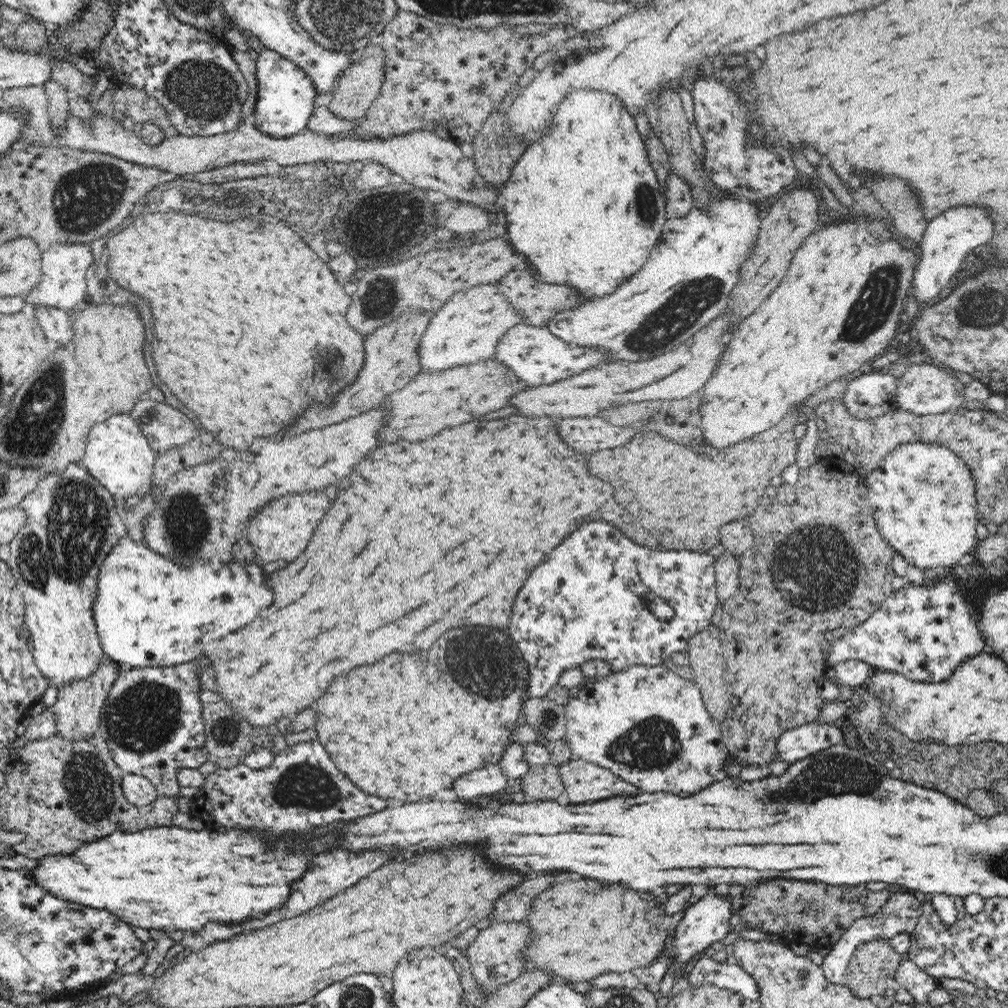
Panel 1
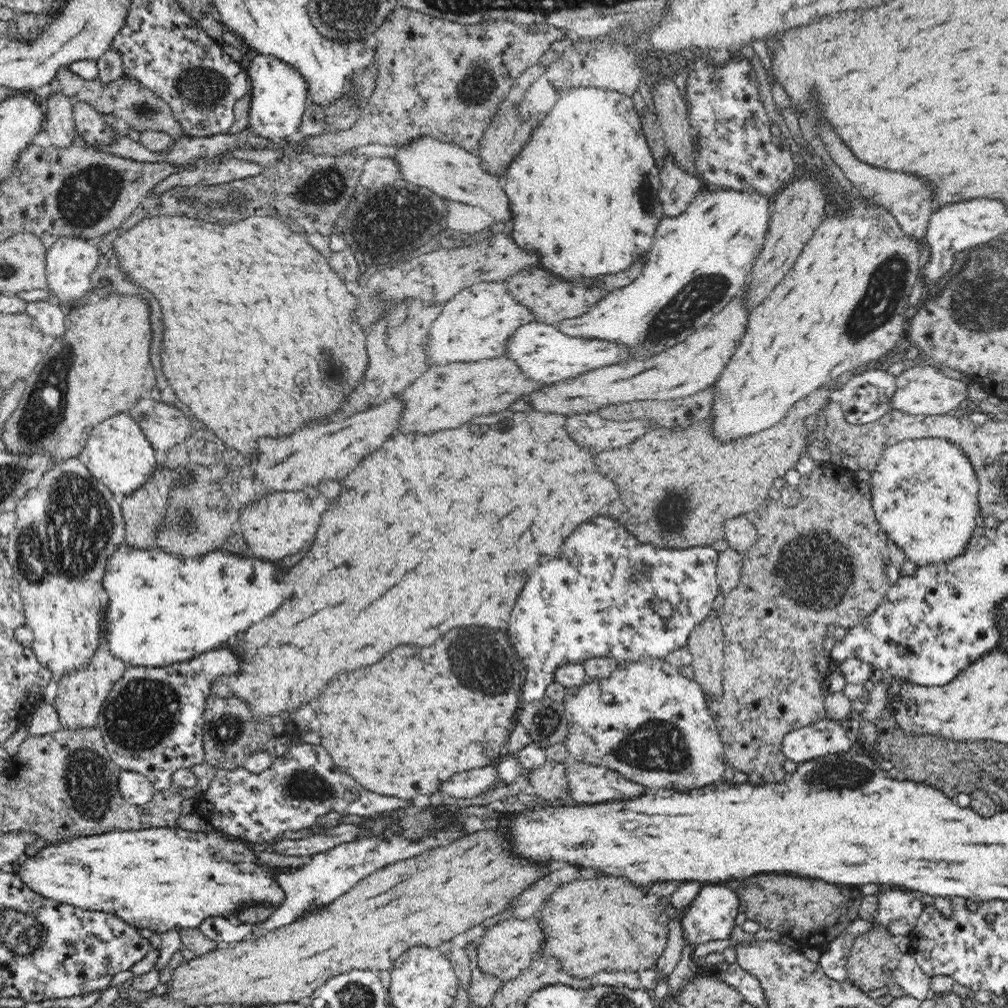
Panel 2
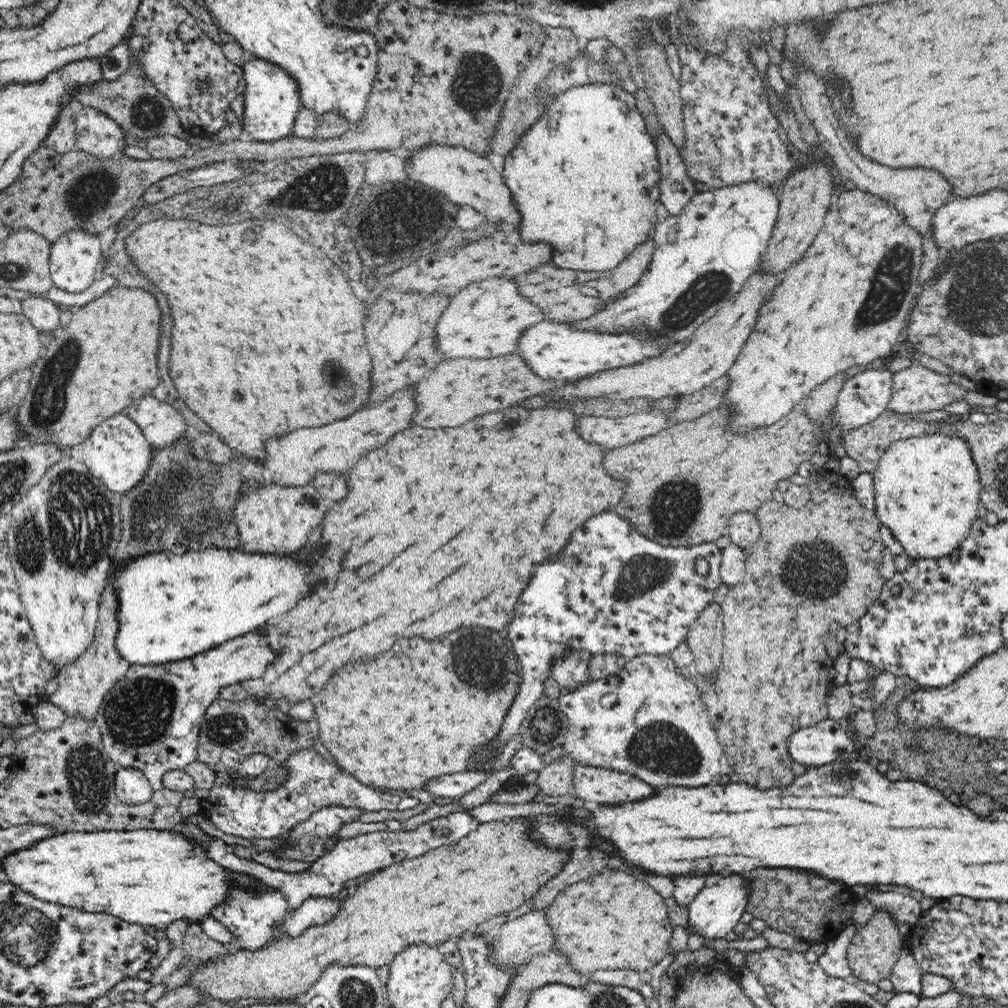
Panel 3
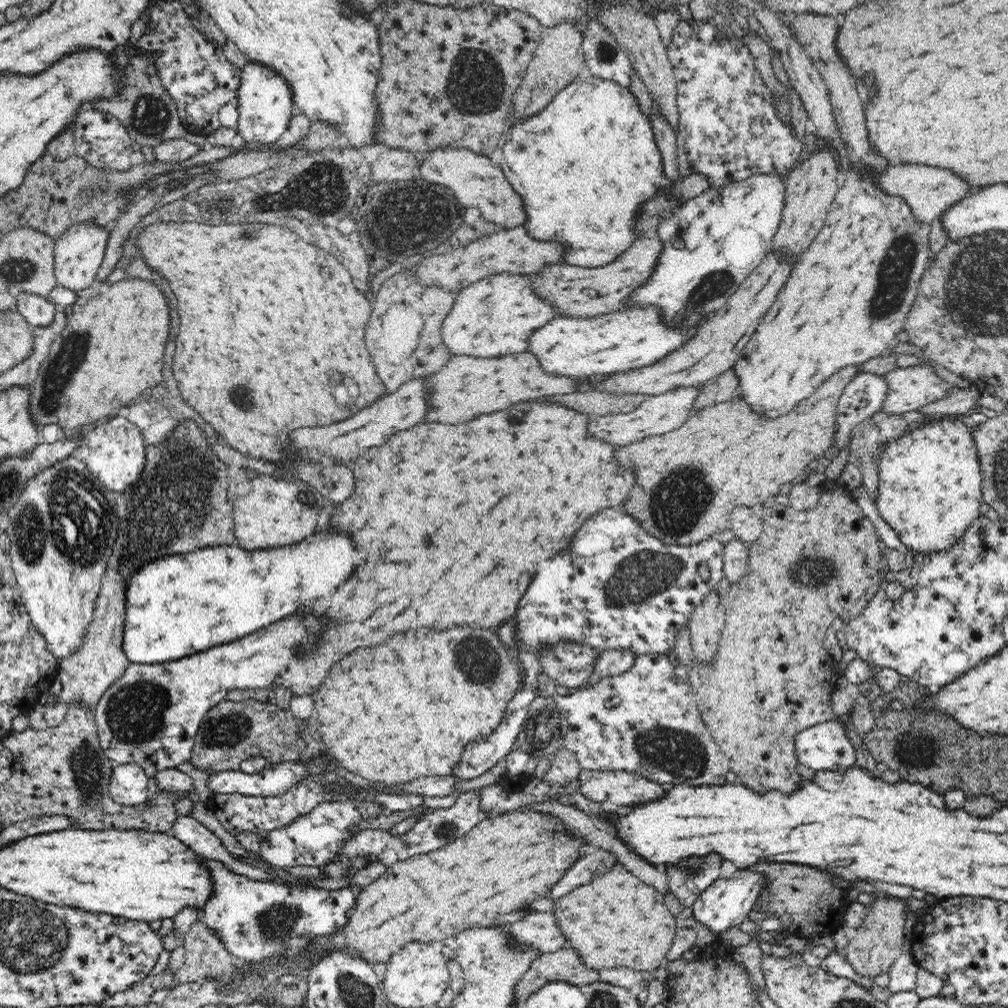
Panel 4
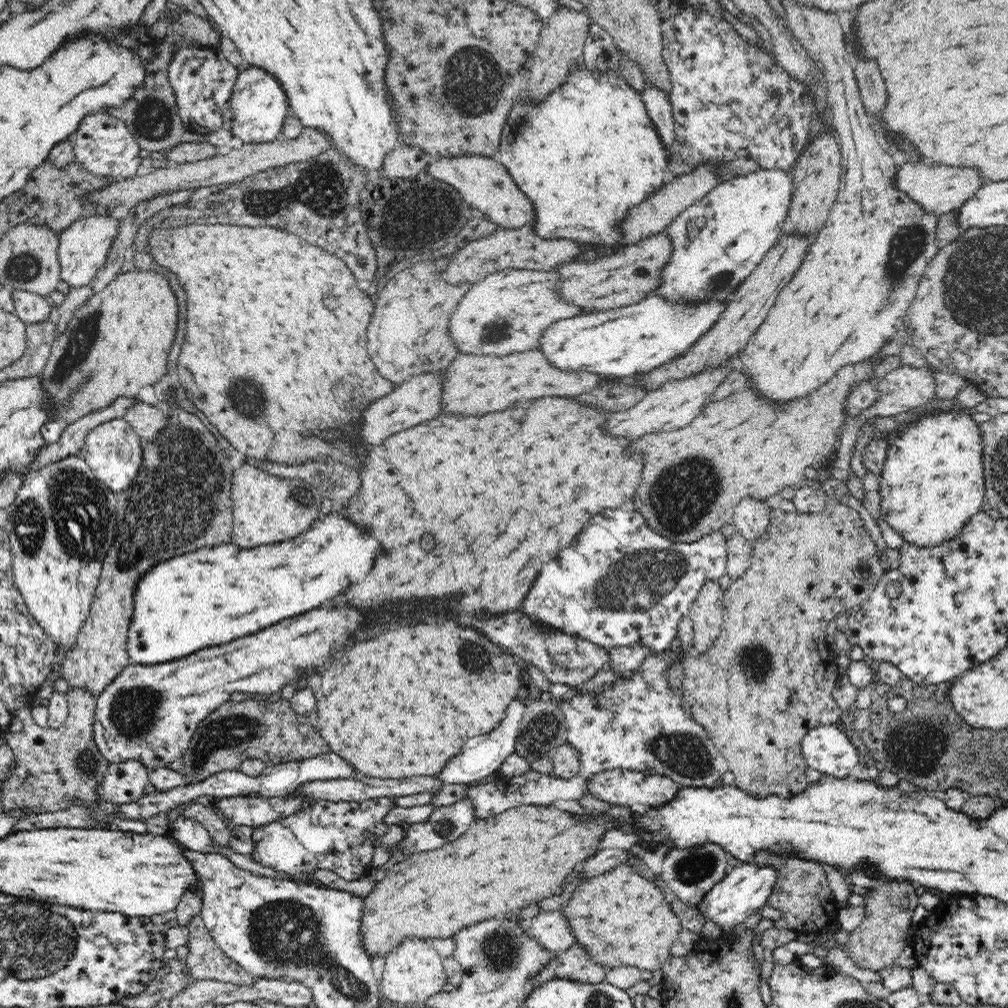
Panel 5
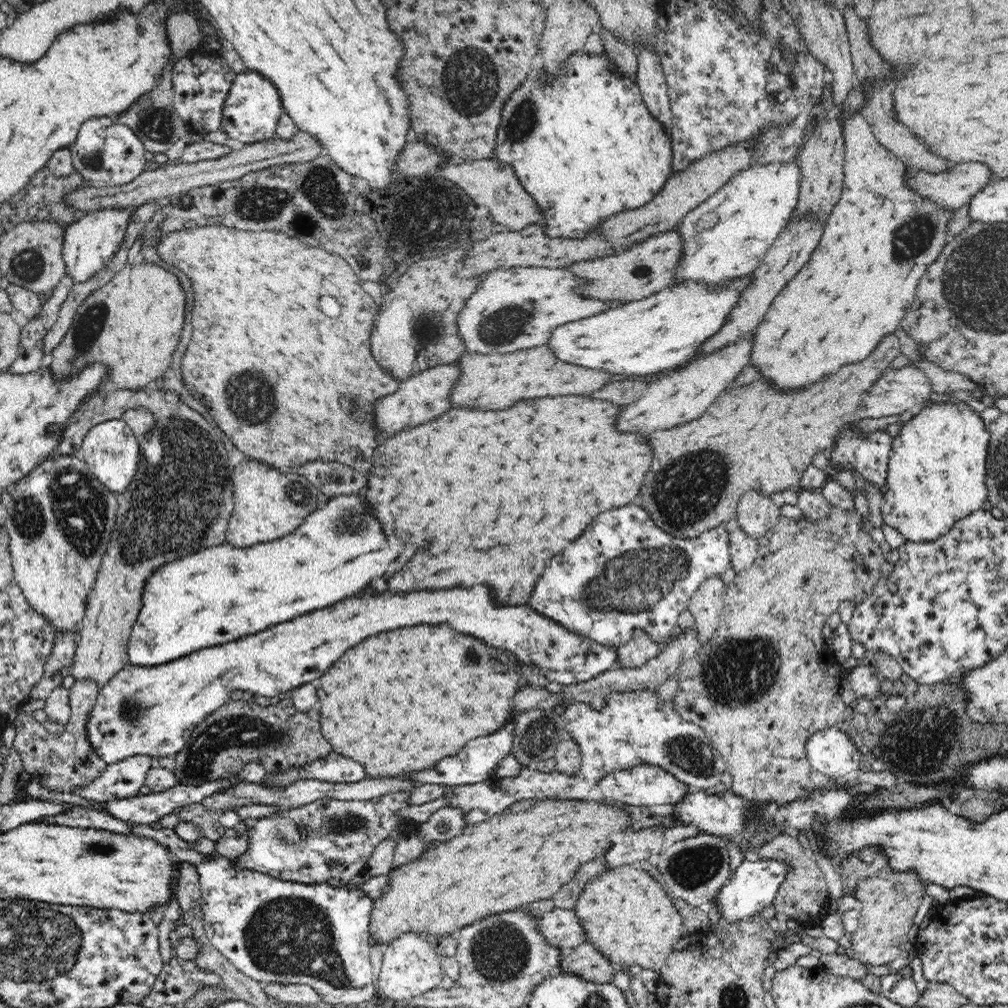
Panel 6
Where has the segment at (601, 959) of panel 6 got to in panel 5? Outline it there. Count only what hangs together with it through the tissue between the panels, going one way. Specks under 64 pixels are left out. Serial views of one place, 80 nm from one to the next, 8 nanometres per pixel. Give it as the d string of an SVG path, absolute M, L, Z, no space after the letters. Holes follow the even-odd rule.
M580 945L572 946L553 958L529 979L530 991L554 979L569 979L580 983L602 983L606 968L593 962Z

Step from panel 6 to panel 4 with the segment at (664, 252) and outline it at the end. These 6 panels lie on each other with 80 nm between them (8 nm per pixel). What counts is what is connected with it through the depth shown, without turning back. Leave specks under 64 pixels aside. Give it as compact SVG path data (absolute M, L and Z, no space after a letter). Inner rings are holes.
M657 225L644 230L625 253L603 267L586 268L566 263L544 266L542 272L534 273L530 278L530 284L534 286L532 290L548 300L562 316L570 318L590 318L624 309L628 296L642 286L654 270L656 258L662 250L657 230Z

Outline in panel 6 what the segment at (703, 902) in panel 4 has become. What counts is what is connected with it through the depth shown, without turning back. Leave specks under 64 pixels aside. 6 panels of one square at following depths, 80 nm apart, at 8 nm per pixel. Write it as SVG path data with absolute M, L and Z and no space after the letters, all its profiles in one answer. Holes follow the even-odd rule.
M746 857L731 873L726 884L712 896L712 903L722 919L726 919L729 924L736 924L739 920L752 917L763 908L771 906L786 872L788 872L788 865L778 859Z

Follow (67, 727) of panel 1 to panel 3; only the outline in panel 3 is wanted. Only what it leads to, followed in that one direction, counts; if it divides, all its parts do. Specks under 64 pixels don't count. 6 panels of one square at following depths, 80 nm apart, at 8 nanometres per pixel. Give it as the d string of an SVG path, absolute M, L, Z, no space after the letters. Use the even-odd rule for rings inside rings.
M108 581L106 588L103 590L98 609L98 620L95 626L93 641L77 661L63 666L54 680L57 683L57 690L48 699L48 701L59 706L68 718L75 720L95 721L99 712L101 702L104 700L108 691L124 678L126 671L129 669L128 661L124 660L114 647L114 638L118 632L118 597L114 593L114 587Z

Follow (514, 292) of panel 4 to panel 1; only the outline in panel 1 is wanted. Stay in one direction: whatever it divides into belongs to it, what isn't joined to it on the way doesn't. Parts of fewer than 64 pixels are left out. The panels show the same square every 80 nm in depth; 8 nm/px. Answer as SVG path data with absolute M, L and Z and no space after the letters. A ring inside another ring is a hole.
M490 284L474 286L468 288L466 292L456 292L436 312L424 336L420 338L418 354L422 370L424 372L446 370L454 366L480 362L480 358L492 358L498 340L506 334L506 330L510 330L510 326L516 326L518 322L522 322L522 316L516 314L516 310L504 300L498 288Z

